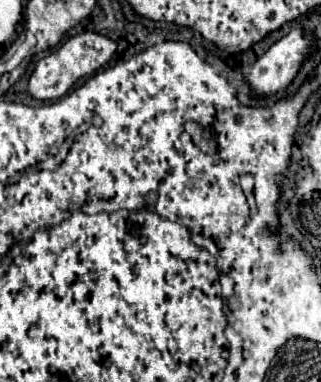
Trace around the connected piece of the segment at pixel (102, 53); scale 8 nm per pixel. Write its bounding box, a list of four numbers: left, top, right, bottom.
[29,32,115,100]

